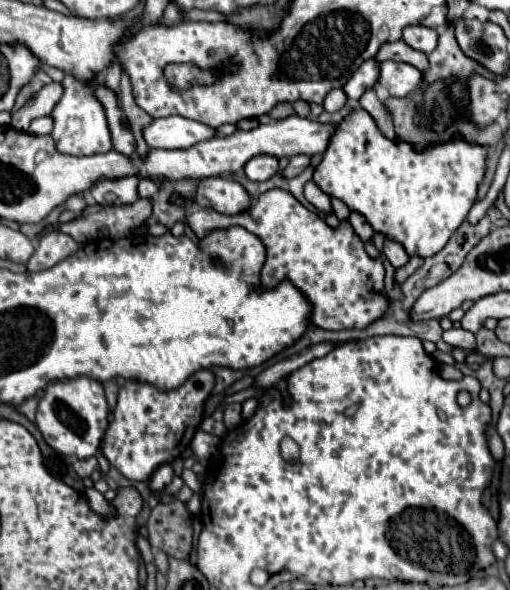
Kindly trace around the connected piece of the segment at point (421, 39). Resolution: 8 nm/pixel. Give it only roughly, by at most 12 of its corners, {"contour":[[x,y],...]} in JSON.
{"contour":[[408,26],[402,40],[430,54],[436,48],[438,34],[426,26]]}

